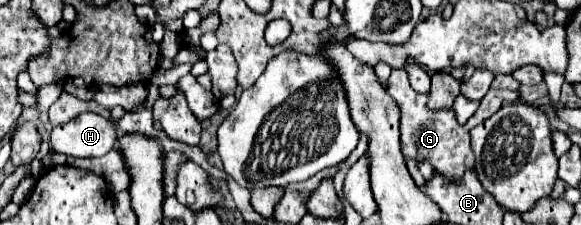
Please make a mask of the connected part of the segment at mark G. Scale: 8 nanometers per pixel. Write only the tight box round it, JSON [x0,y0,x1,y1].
[388,69,520,181]

